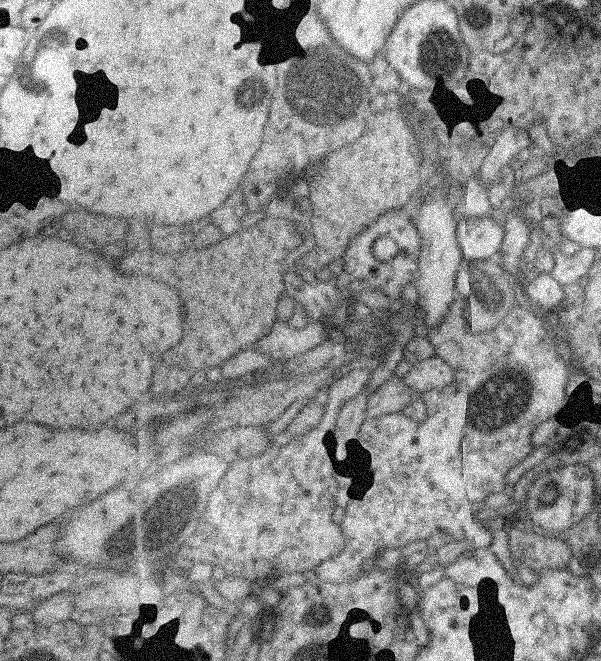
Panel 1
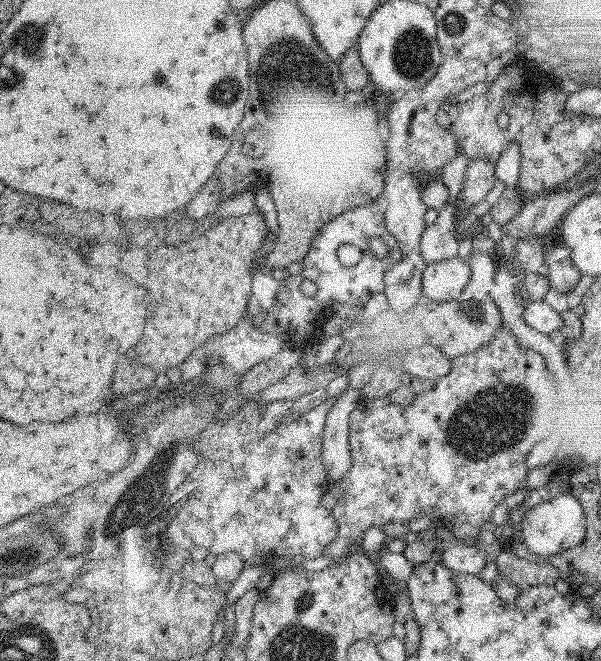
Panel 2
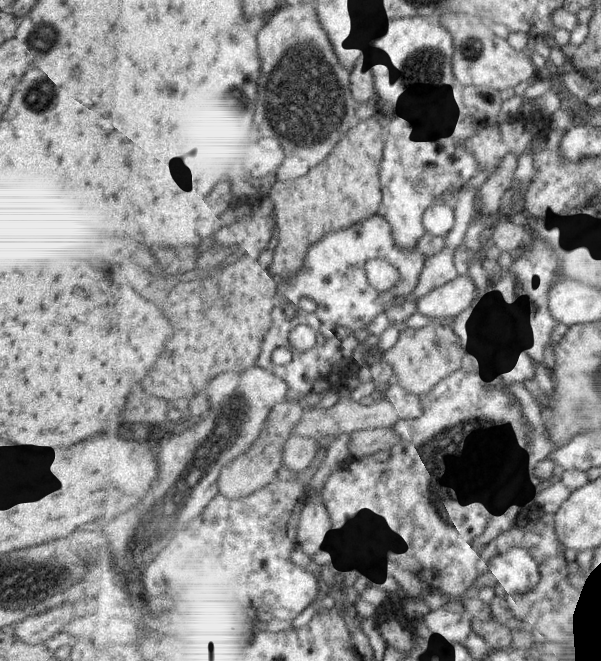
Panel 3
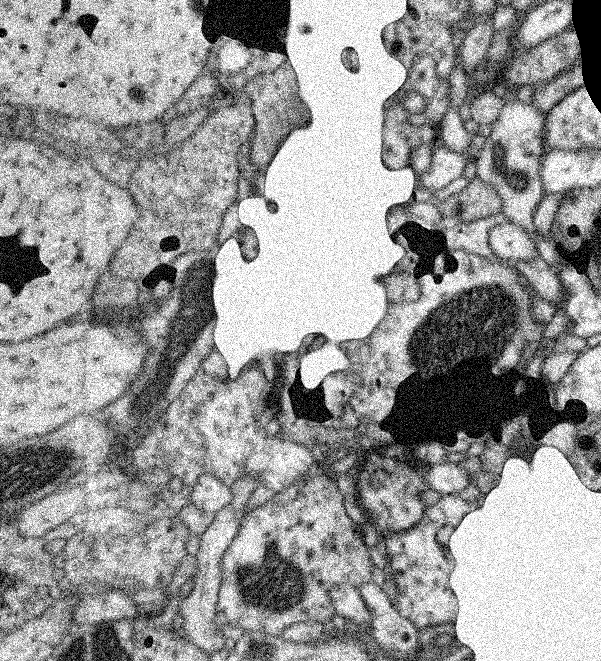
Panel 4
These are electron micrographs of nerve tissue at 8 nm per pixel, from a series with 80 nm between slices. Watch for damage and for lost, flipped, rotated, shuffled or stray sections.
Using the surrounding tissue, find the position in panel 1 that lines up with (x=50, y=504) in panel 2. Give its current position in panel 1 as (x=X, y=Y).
(x=91, y=507)

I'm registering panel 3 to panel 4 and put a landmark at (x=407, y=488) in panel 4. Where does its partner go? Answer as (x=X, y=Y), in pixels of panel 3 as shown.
(x=418, y=628)

